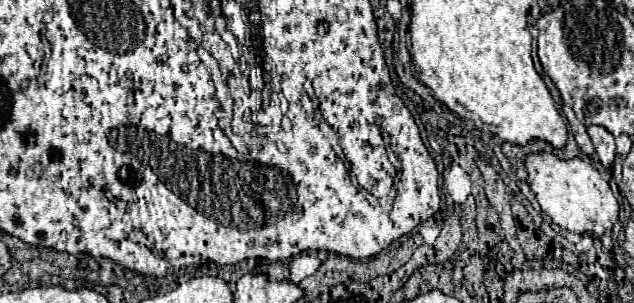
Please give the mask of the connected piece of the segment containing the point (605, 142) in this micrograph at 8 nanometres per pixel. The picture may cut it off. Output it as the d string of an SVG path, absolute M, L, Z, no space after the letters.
M590 125L588 127L588 135L596 147L596 153L598 153L598 159L600 163L610 169L612 163L614 163L614 155L616 155L616 145L614 145L614 137L600 125Z

